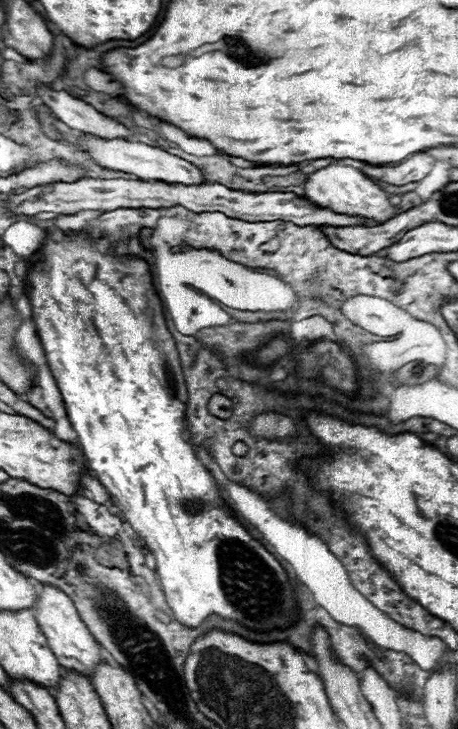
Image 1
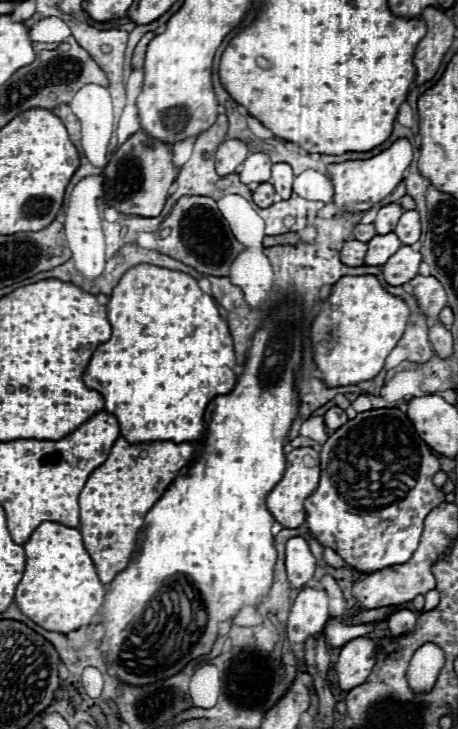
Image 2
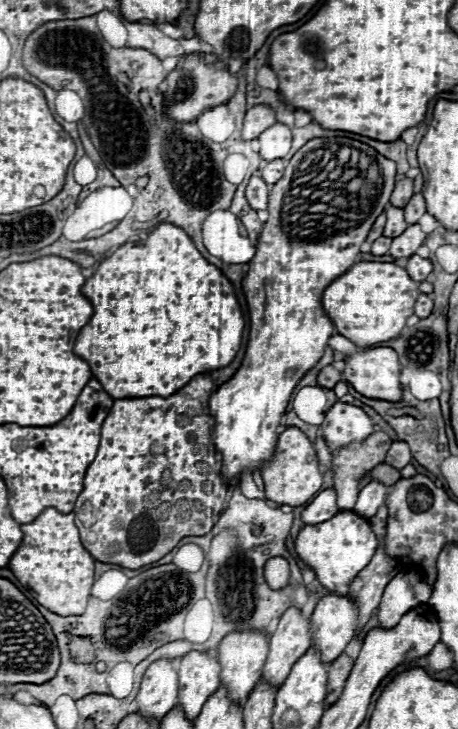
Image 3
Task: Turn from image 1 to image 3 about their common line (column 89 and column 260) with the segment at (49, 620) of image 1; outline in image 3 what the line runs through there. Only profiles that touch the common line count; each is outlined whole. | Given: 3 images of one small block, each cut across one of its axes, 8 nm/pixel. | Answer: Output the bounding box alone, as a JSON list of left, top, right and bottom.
[218,630,270,702]

